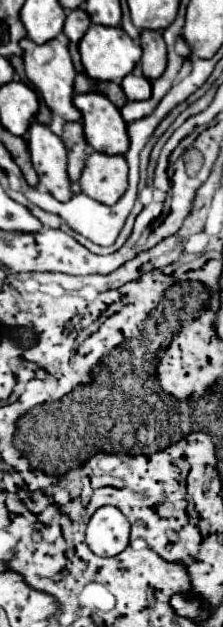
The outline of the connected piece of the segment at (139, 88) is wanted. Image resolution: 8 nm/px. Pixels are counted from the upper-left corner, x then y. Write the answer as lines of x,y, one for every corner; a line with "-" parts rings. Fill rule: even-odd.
139,72
127,74
121,82
121,88
129,100
149,100
151,98
151,82

